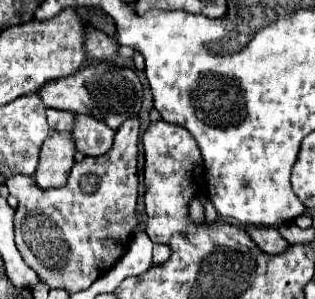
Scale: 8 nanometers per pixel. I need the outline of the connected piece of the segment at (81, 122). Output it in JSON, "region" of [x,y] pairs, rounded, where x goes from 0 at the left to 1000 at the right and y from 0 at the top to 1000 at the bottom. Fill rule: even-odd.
{"region":[[[238,381],[238,421],[225,435],[225,462],[251,508],[270,522],[321,522],[352,495],[365,441],[276,381]]]}

